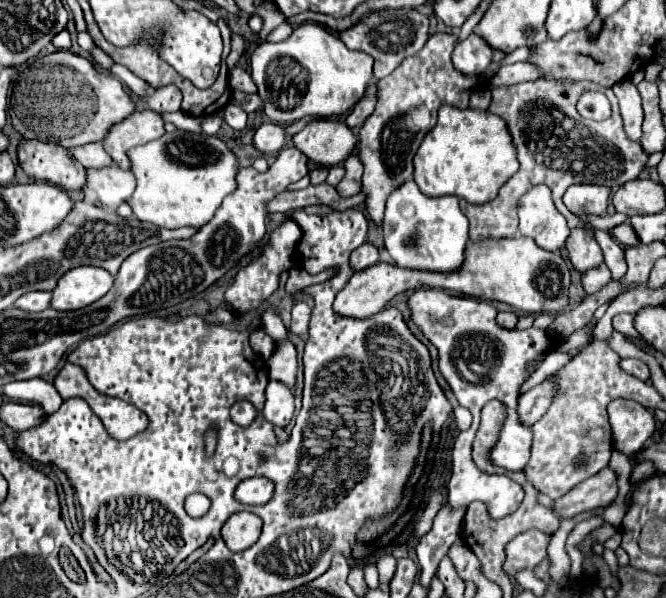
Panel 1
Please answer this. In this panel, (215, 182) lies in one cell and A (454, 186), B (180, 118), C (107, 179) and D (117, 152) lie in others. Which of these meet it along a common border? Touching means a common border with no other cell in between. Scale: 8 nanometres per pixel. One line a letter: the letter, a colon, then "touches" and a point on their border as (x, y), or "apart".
A: apart
B: touches (188, 131)
C: touches (135, 185)
D: touches (140, 145)

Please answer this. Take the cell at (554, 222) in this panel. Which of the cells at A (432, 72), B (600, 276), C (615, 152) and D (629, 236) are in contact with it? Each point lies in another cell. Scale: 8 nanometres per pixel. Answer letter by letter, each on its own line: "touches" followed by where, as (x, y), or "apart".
A: apart
B: apart
C: touches (553, 203)
D: apart

